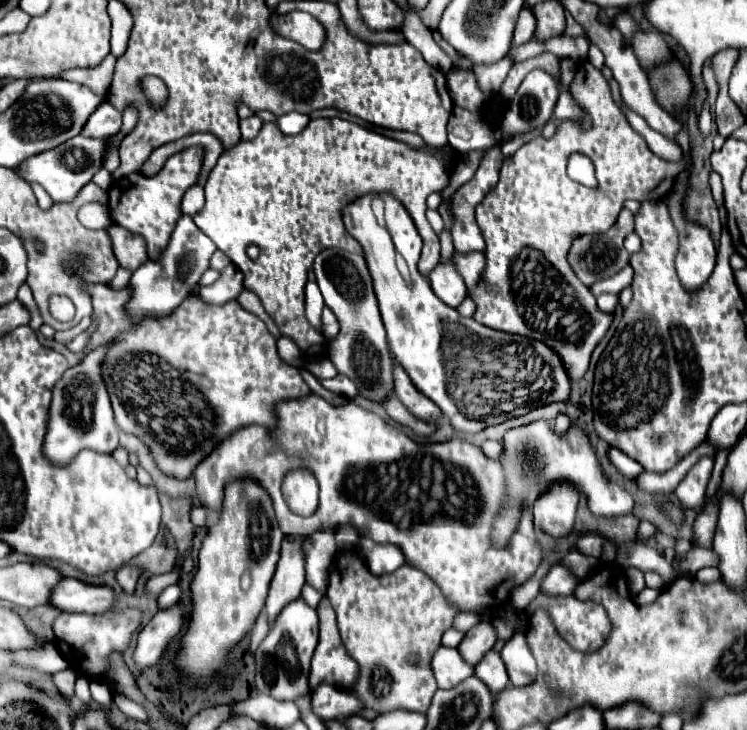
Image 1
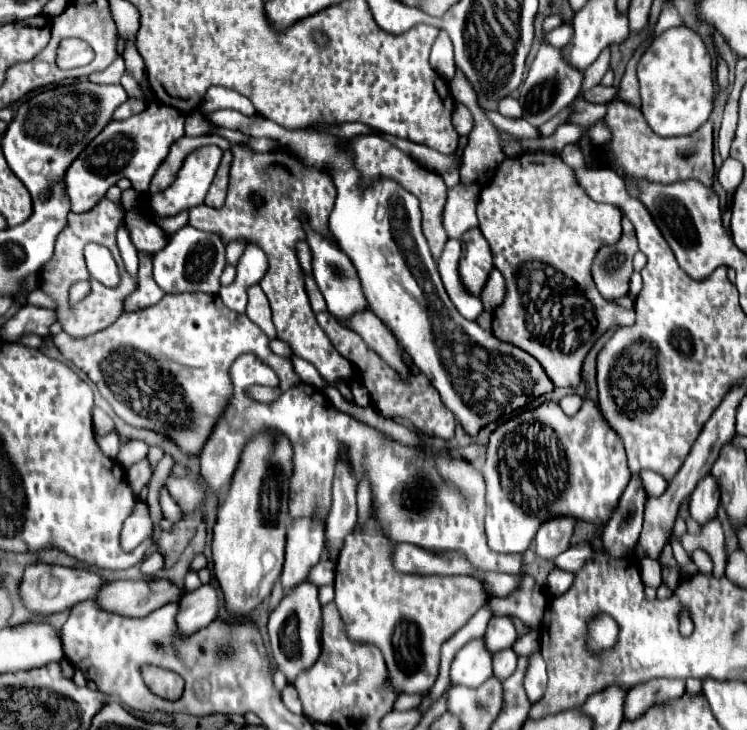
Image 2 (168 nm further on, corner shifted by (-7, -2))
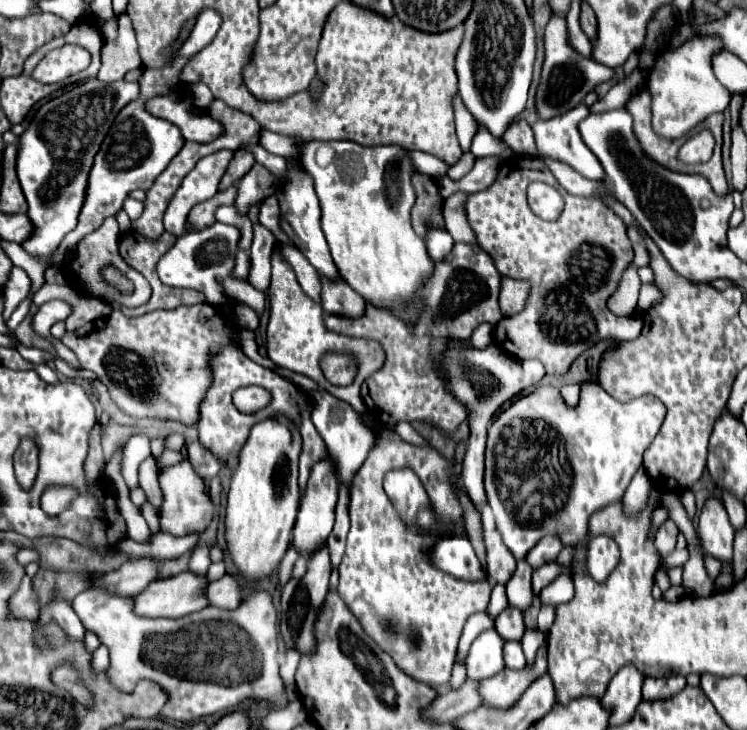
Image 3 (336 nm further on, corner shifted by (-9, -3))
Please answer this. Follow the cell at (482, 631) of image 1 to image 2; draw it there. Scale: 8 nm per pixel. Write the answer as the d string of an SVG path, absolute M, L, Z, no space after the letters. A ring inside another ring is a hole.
M495 616L489 620L483 642L485 642L487 650L495 654L497 650L511 648L515 638L517 638L517 634L515 634L515 628L513 628L513 622L509 620L509 616Z

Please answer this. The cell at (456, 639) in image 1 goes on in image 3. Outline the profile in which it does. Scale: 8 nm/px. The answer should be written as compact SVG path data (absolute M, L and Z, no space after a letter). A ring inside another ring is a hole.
M493 585L493 593L491 593L491 601L487 611L491 611L491 615L499 615L505 607L507 607L507 597L505 597L505 585Z

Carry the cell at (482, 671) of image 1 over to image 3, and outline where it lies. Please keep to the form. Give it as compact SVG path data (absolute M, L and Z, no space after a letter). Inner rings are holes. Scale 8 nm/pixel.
M507 641L503 653L505 653L505 665L509 669L525 667L525 655L523 655L523 649L521 649L519 641Z

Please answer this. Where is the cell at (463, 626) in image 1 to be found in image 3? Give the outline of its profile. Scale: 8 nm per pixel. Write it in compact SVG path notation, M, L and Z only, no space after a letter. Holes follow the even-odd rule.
M521 559L517 561L517 569L513 573L513 577L507 581L507 599L509 599L509 605L513 607L519 607L521 611L525 611L531 601L533 601L533 591L531 591L531 565Z

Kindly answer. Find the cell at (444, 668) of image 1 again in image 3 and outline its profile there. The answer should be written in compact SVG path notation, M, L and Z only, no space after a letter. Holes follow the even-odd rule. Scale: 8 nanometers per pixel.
M495 629L479 635L479 639L475 639L467 655L467 677L481 681L503 671L503 643L505 641Z

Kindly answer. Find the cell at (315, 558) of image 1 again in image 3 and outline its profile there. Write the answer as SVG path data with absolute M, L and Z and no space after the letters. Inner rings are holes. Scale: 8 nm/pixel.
M315 391L311 393L313 397L313 411L311 411L311 421L315 423L319 435L323 437L329 455L333 457L335 465L337 465L337 475L345 485L351 485L353 473L365 463L369 451L375 447L377 443L377 433L373 429L369 429L361 415L349 405L343 403L341 399L335 399L331 393L327 391Z

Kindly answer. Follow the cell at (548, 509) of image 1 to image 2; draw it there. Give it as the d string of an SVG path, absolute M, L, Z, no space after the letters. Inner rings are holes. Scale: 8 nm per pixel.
M555 516L539 526L535 536L535 550L541 558L557 558L571 546L575 520L571 516Z

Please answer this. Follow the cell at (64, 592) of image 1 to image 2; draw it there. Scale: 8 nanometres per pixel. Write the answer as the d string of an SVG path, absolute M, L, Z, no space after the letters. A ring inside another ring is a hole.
M167 580L105 582L97 592L97 606L121 616L143 618L165 602L179 602L183 590Z

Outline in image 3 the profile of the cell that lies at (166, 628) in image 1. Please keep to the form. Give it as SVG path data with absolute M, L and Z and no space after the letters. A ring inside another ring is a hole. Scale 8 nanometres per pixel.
M223 575L219 581L209 583L207 599L215 607L235 609L243 601L243 591L241 591L241 587L233 575Z

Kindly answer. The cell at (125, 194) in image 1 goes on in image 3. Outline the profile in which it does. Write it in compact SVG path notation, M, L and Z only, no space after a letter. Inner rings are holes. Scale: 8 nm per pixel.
M221 149L217 153L203 157L195 165L195 169L179 185L177 193L173 195L165 211L163 225L167 231L171 231L177 237L185 233L185 221L187 221L189 211L197 203L211 199L219 191L219 181L227 171L231 157L233 157L233 151Z

